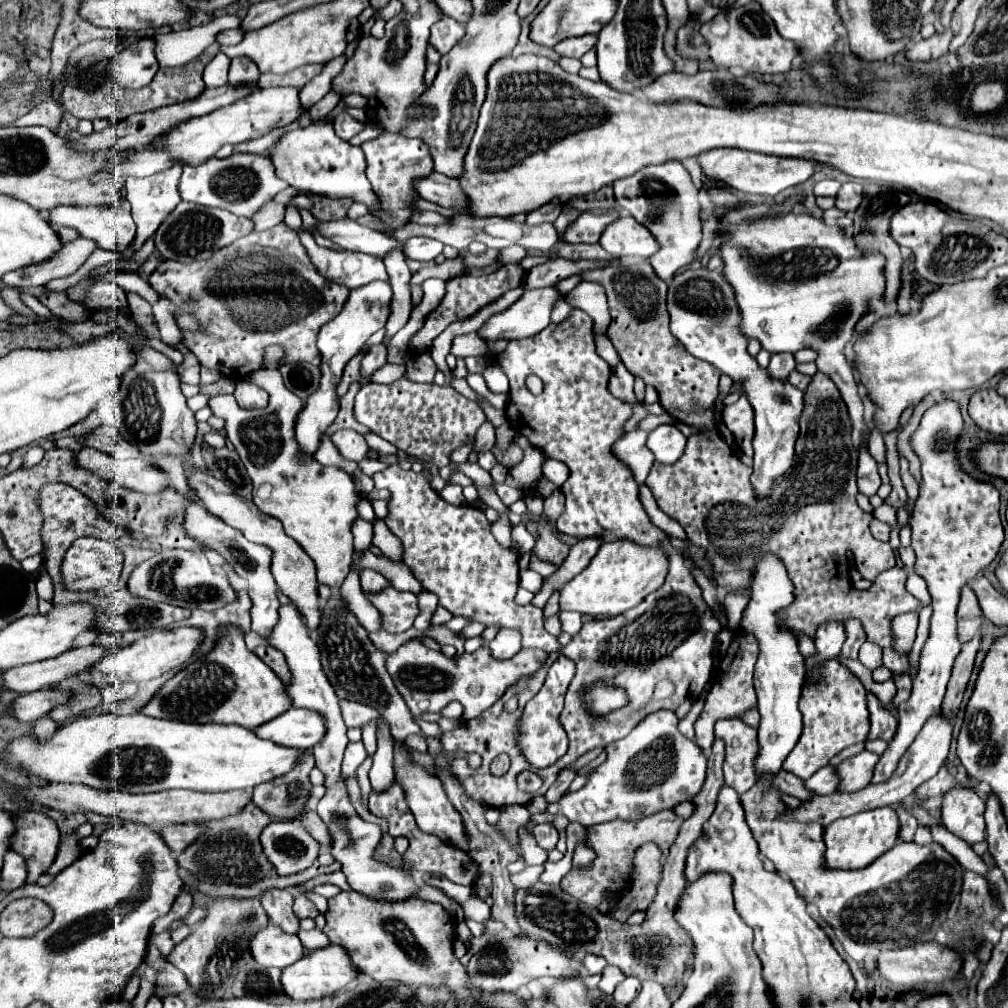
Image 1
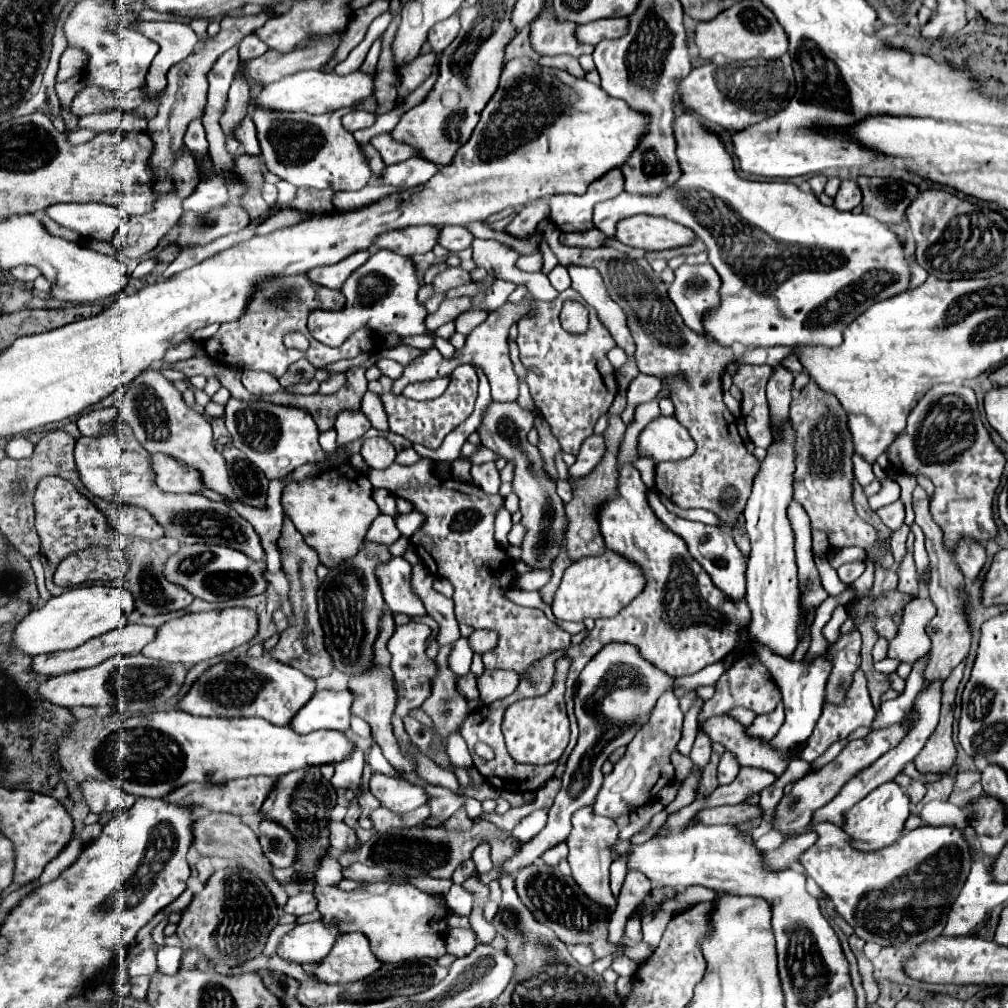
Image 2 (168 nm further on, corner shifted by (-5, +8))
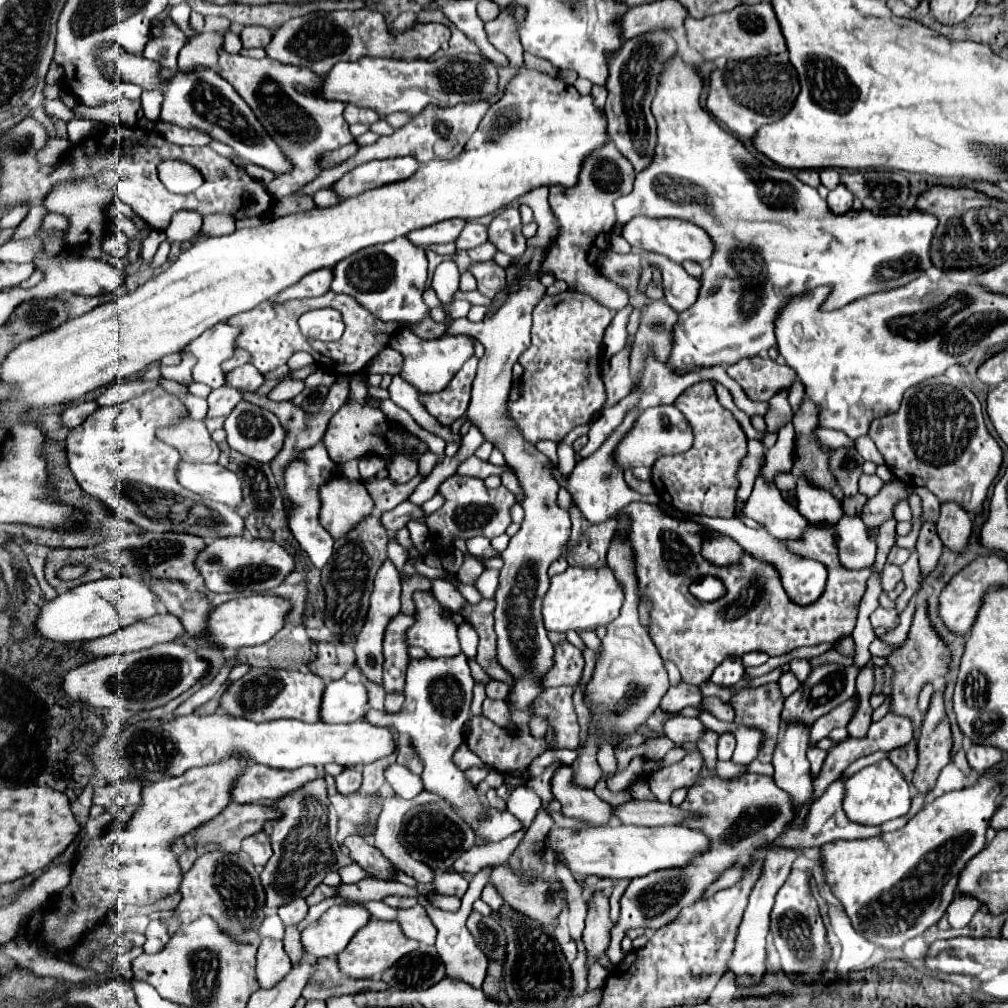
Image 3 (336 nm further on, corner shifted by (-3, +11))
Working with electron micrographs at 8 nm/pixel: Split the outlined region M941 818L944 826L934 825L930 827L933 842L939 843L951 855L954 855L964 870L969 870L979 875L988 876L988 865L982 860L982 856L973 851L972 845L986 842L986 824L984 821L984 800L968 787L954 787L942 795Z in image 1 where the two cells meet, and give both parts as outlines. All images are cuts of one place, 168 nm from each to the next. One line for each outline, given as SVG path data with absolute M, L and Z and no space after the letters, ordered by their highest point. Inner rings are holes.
M954 787L942 795L944 827L969 846L986 842L984 800L968 787Z
M934 825L930 827L933 842L939 843L951 855L954 855L964 870L969 870L979 875L988 876L988 865L982 860L982 856L973 851L972 846L957 838L957 835L951 833L946 827Z

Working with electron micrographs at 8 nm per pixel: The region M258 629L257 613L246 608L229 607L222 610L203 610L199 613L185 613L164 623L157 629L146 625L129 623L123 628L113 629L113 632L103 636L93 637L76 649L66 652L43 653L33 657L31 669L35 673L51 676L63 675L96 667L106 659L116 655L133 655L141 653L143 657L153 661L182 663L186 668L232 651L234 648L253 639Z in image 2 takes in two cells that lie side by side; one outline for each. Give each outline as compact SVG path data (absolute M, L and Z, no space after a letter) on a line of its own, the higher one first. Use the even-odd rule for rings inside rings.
M229 607L222 610L203 610L199 613L185 613L157 628L149 645L142 648L141 655L153 661L182 663L186 668L232 651L253 639L258 629L257 613L246 608Z
M129 623L123 628L113 629L113 632L105 633L103 636L93 637L93 640L86 641L86 644L82 644L76 649L66 650L66 652L43 653L41 656L33 657L31 669L35 673L50 678L51 676L96 667L106 659L116 655L128 656L141 653L142 648L153 641L156 633L157 629L154 627Z

